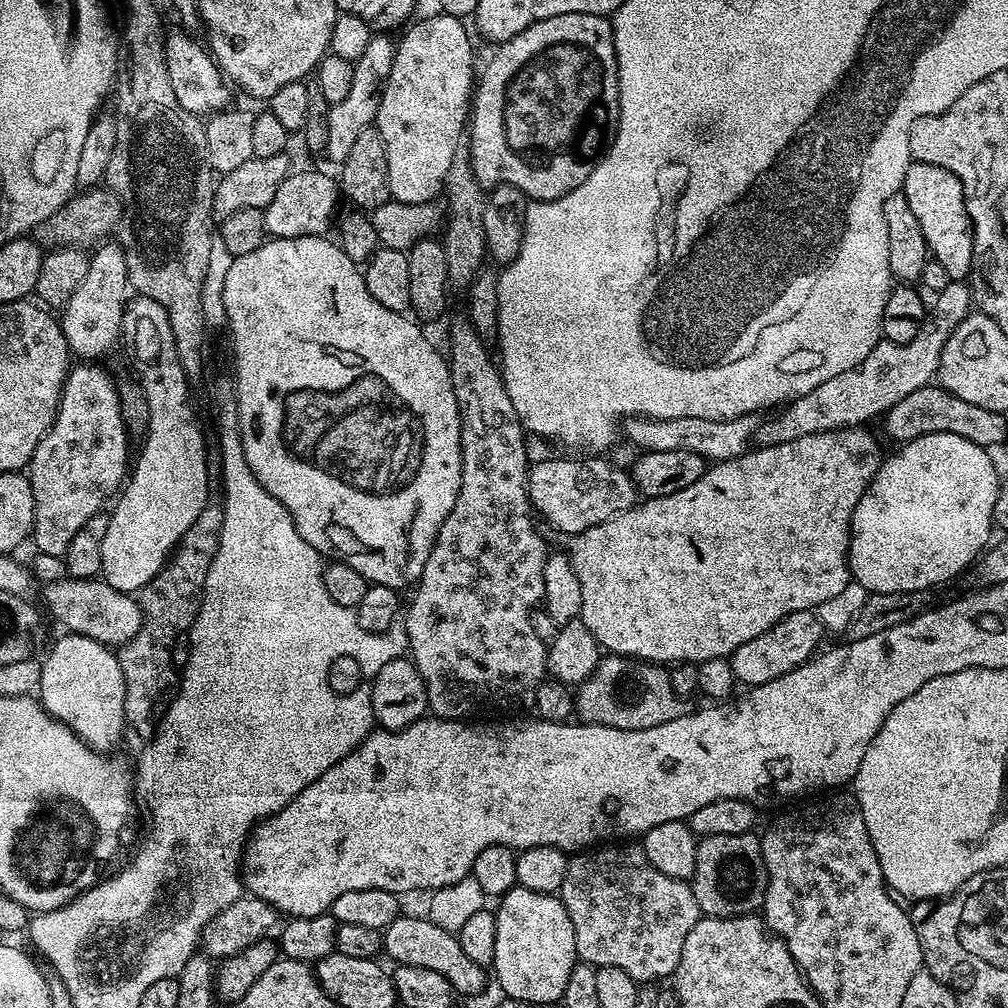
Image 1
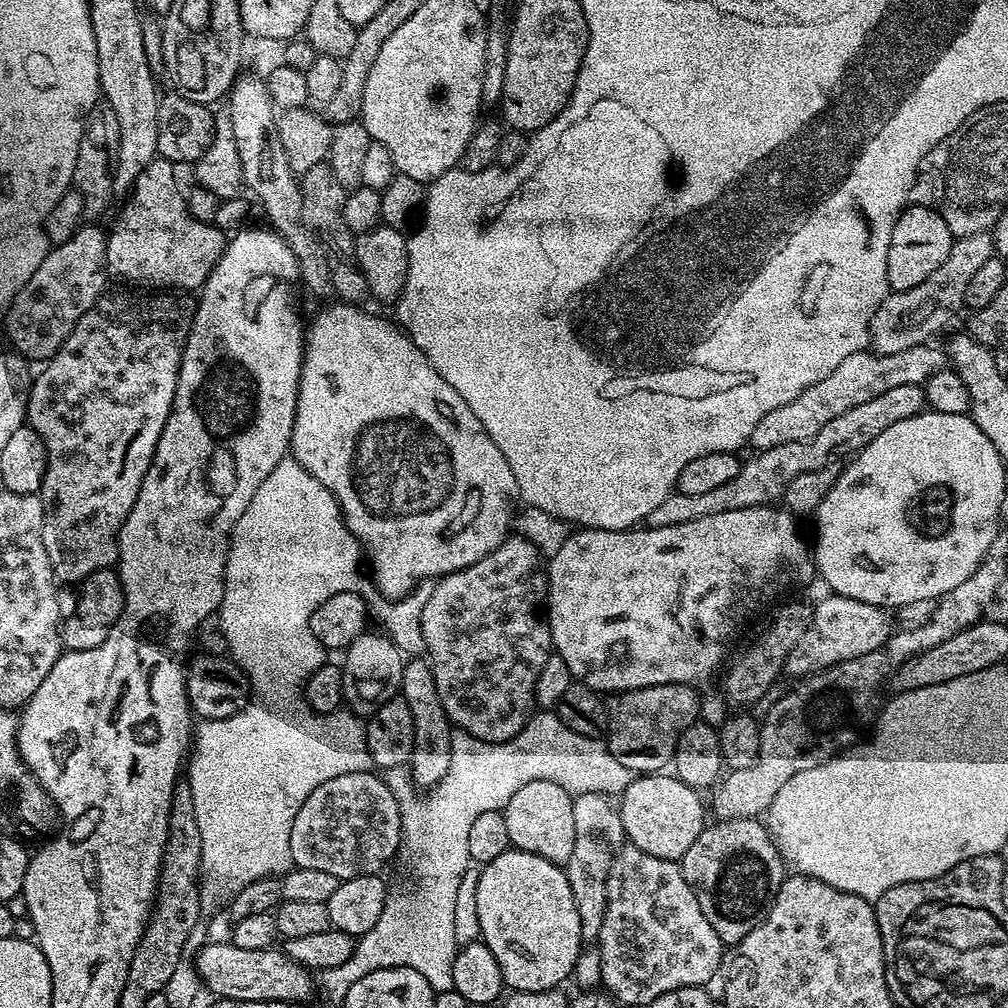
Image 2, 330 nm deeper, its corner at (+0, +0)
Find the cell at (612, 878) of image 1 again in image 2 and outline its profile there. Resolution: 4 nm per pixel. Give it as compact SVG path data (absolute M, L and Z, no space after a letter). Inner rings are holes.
M631 846L621 848L610 866L606 882L606 919L602 921L598 949L602 984L613 1001L640 1006L647 1006L670 990L707 985L707 980L719 970L720 959L726 951L718 934L714 934L714 926L706 922L706 914L702 914L702 906L698 906L698 898L694 898L694 890L690 890L679 863L654 858L654 854Z

